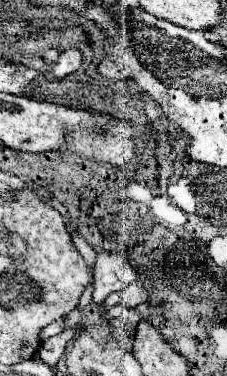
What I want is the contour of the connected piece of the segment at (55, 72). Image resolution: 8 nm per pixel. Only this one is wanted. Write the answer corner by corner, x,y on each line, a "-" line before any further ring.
66,49
64,53
60,53
60,57
50,65
50,71
44,75
44,83
50,83
54,79
62,79
70,73
74,73
82,63
82,55
76,49

